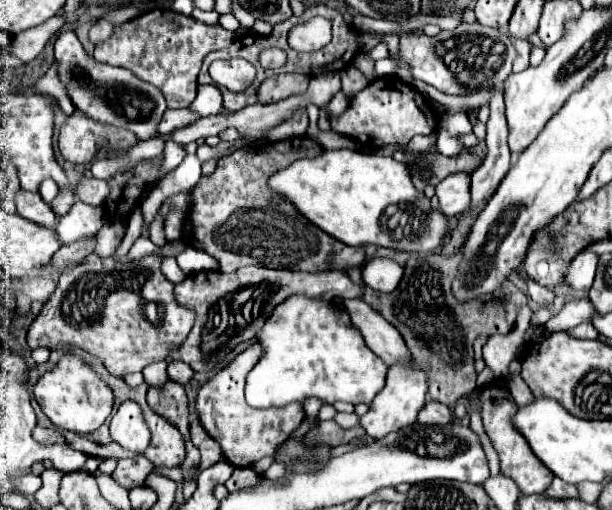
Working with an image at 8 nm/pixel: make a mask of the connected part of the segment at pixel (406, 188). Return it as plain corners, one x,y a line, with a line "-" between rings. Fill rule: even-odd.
326,149
314,159
294,161
294,165
270,177
268,185
294,201
298,211
322,231
352,247
376,245
406,253
428,253
448,235
448,217
440,209
432,209
430,199
414,187
408,165
392,157

